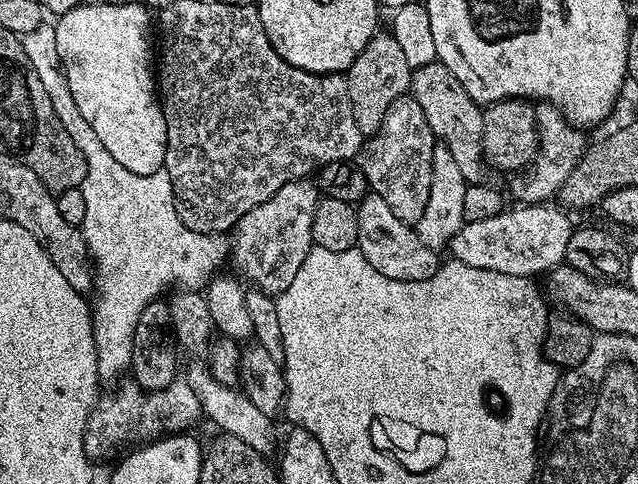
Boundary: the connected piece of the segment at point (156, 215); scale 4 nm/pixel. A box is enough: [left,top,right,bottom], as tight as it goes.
[22,20,229,380]

